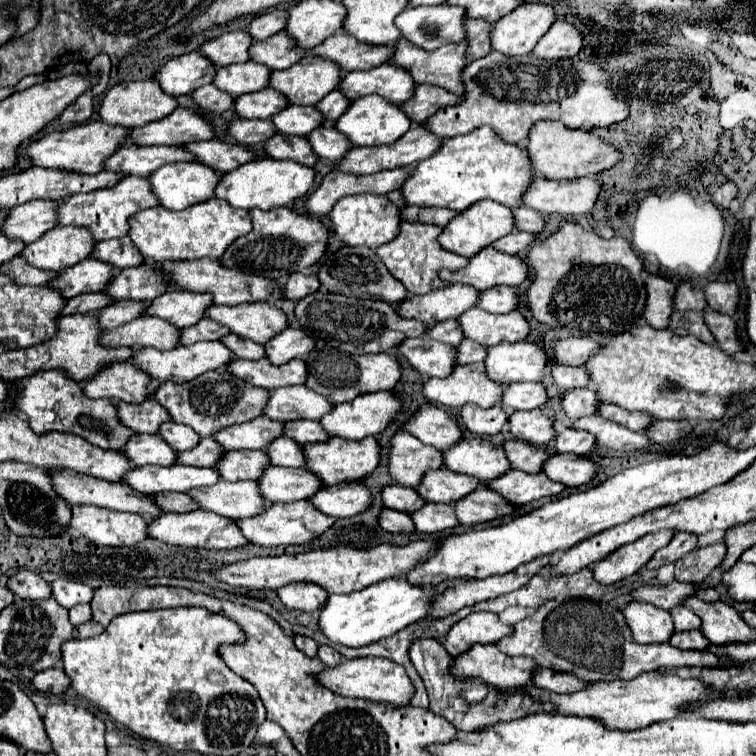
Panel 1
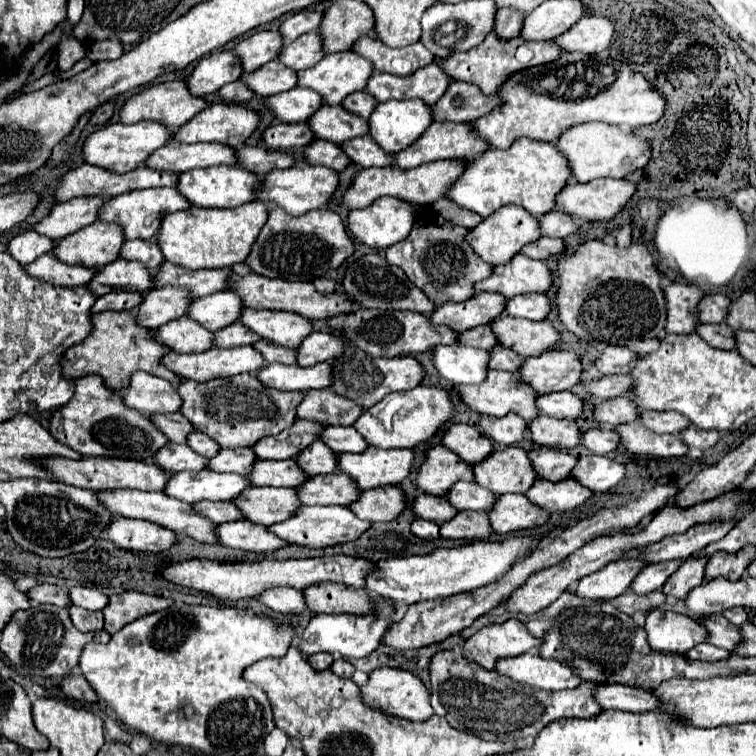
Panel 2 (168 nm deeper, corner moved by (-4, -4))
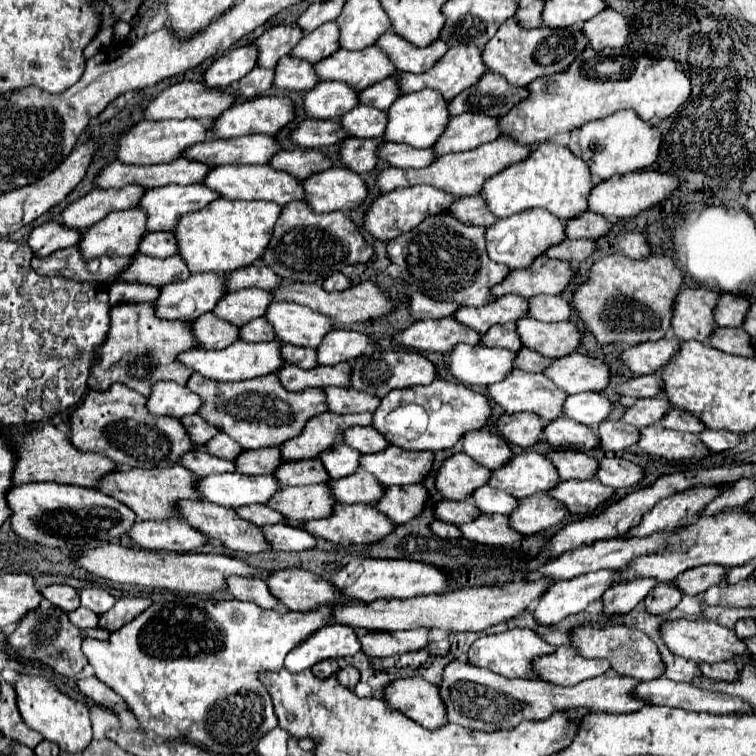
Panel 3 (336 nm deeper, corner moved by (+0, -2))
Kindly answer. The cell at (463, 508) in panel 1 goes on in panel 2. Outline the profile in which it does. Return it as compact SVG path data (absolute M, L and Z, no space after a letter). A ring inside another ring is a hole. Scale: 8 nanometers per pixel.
M505 494L499 496L489 518L497 534L511 534L545 524L549 520L549 512L529 502L525 494Z

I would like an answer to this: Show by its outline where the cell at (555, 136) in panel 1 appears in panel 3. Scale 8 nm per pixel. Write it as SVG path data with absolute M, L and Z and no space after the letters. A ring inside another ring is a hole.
M621 110L613 116L587 122L571 132L569 150L579 156L591 170L595 178L609 178L613 174L637 172L649 168L657 160L657 150L661 146L661 132L647 122L641 122L631 110Z

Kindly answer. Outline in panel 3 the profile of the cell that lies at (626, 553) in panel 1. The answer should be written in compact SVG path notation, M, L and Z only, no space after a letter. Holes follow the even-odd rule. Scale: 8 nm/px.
M597 570L597 572L581 574L581 576L577 576L577 578L569 578L569 580L555 582L555 584L539 598L539 604L533 606L533 614L535 614L537 622L541 622L541 624L557 624L561 618L585 610L593 600L601 600L601 596L605 594L605 590L607 590L609 586L613 586L619 576L621 576L621 574L619 574L617 570Z

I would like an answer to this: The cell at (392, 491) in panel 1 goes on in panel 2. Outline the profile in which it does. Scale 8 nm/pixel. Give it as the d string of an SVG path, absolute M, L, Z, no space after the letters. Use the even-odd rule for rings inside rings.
M419 494L413 502L413 510L419 518L431 520L431 522L437 522L437 524L443 524L445 520L451 520L459 512L447 500L439 498L439 496L431 496L431 494Z

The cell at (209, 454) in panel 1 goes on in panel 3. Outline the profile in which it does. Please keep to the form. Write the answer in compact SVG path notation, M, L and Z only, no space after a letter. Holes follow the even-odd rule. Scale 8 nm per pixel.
M279 448L245 450L233 462L235 462L235 470L241 474L259 474L259 472L273 474L273 470L281 464L281 454Z

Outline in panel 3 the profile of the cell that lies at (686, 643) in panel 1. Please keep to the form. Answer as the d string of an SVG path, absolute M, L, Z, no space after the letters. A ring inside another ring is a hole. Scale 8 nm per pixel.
M731 660L713 662L709 666L705 662L701 662L699 668L707 670L707 672L703 672L703 676L709 676L709 678L717 678L717 680L733 680L733 678L737 678L737 664L731 662Z

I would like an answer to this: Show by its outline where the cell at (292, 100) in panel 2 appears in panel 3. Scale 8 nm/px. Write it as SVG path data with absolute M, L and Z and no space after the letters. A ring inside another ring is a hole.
M317 82L315 88L303 94L303 110L309 118L339 118L345 110L351 110L357 104L357 92L343 82Z

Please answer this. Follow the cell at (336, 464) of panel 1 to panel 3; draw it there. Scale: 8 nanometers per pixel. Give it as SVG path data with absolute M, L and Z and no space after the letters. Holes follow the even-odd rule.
M387 446L375 454L361 454L359 468L377 478L381 486L419 484L431 470L433 452L409 452L397 446Z

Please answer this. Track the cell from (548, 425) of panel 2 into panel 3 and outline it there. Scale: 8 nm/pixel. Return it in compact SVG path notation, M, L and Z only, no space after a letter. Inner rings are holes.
M561 416L557 420L551 420L543 428L543 436L555 448L569 448L569 450L589 452L589 450L599 446L597 436L587 426L583 426L583 424L579 424L571 418L565 418L565 416Z

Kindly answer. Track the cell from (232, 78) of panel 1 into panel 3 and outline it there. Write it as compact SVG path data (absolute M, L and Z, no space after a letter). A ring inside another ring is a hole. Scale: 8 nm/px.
M283 56L275 66L273 86L287 92L305 92L297 88L313 88L317 84L317 76L313 76L313 64L305 60L297 60L291 56Z

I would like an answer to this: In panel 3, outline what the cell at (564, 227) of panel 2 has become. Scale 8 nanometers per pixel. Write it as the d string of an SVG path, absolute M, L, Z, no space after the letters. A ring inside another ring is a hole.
M587 212L565 220L565 234L569 238L599 238L611 230L611 222L599 214Z

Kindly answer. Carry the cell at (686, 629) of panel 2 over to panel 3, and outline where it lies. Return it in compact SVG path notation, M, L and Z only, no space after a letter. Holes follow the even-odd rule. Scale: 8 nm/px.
M673 620L673 622L663 622L659 628L659 634L665 642L665 646L677 654L683 656L687 660L693 662L717 662L717 660L741 660L743 664L747 664L747 652L745 652L745 644L743 640L739 640L735 636L733 630L719 626L711 620Z

